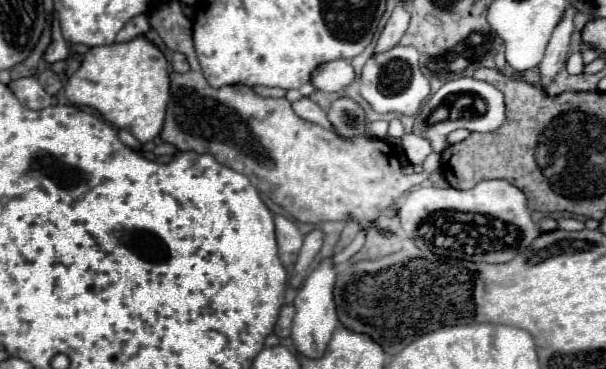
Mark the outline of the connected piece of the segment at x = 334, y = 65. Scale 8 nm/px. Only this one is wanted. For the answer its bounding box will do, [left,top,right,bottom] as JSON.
[311,60,355,92]

